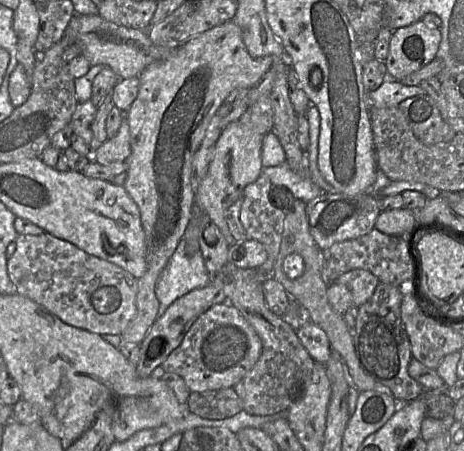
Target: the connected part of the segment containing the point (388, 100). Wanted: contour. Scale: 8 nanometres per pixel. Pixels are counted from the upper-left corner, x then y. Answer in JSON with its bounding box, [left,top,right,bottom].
[367,73,427,108]

